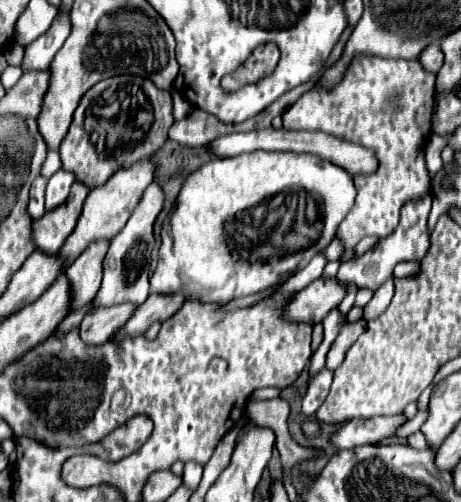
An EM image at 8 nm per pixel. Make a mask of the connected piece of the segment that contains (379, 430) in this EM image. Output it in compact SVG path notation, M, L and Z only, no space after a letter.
M405 415L397 417L371 417L371 419L351 419L335 435L333 443L339 449L355 449L363 445L377 445L381 441L393 439L397 429L407 421Z

